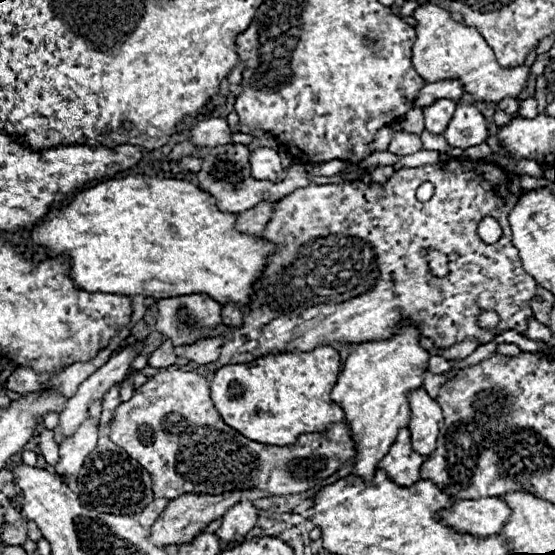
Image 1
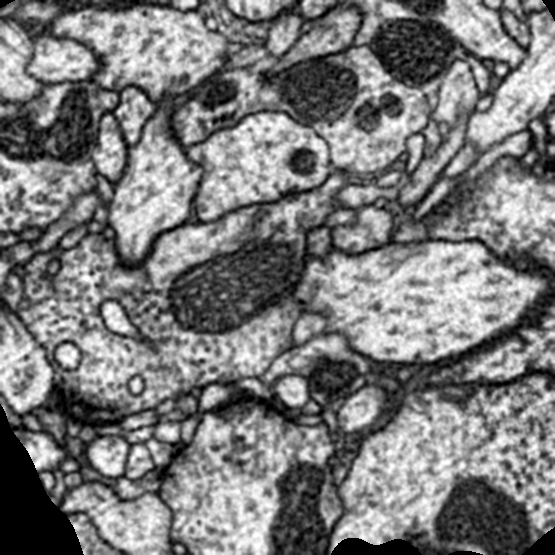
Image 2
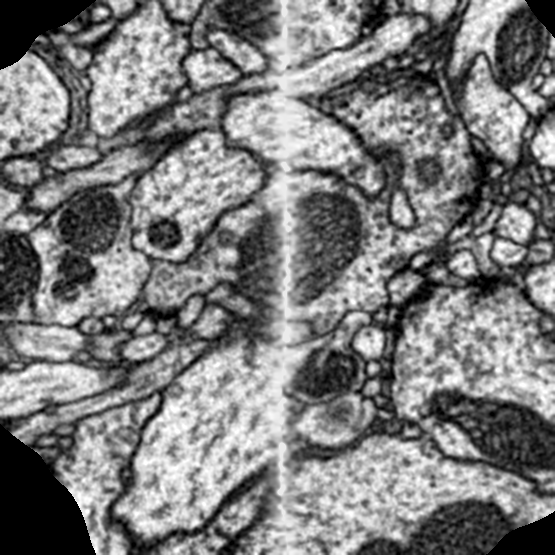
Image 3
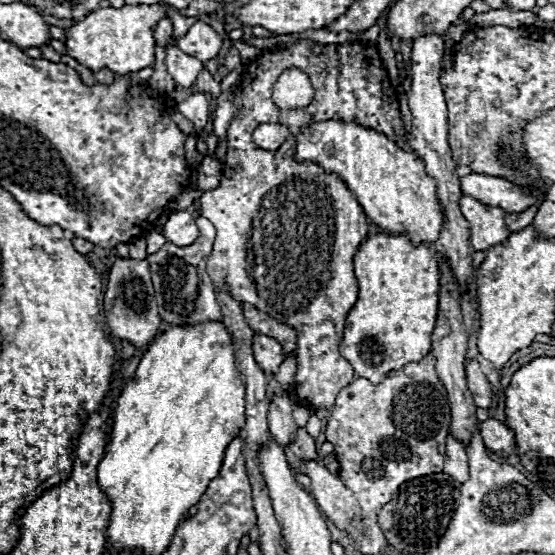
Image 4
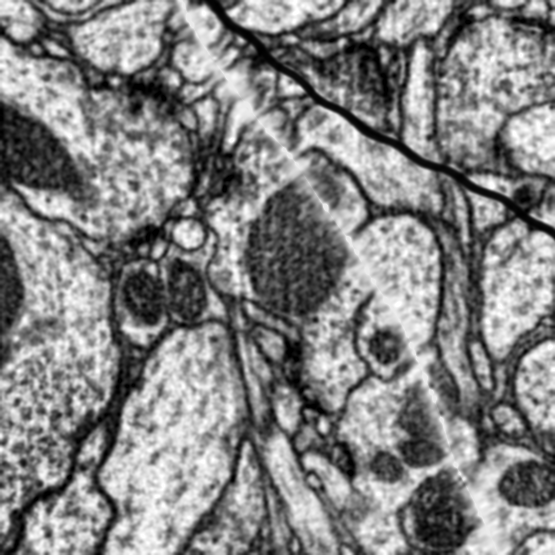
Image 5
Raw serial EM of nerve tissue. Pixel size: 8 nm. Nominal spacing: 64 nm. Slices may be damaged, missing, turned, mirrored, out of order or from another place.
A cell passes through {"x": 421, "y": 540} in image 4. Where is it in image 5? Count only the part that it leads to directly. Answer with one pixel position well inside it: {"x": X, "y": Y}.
{"x": 436, "y": 521}

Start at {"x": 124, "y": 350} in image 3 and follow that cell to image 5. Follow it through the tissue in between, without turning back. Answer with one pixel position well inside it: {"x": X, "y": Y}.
{"x": 288, "y": 403}

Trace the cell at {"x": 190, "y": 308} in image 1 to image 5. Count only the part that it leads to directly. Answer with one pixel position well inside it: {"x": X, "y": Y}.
{"x": 275, "y": 347}

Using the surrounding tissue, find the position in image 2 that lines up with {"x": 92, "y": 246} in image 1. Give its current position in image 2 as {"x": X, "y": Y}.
{"x": 468, "y": 287}

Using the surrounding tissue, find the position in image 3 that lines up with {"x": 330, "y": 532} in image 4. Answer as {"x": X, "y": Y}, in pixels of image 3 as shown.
{"x": 33, "y": 362}

